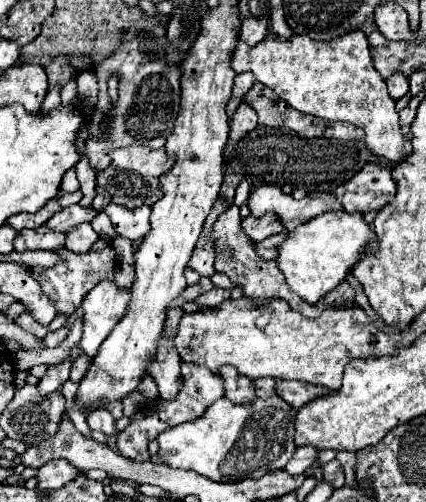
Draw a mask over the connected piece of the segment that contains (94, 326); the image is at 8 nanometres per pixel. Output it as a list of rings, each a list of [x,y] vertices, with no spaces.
[[[104,280],[94,286],[84,298],[84,334],[80,340],[82,350],[94,356],[100,344],[112,332],[112,326],[120,322],[130,302],[130,288],[120,288],[116,282]]]

